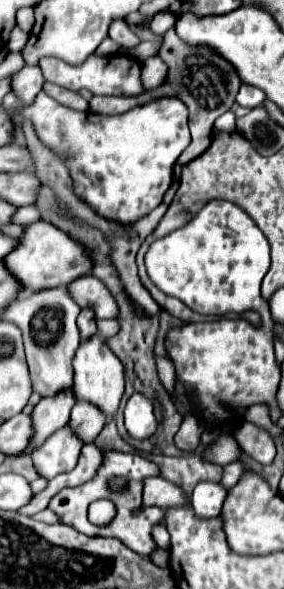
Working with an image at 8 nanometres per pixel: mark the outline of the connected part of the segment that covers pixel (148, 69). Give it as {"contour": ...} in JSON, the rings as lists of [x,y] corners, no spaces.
{"contour":[[[149,57],[142,61],[141,81],[146,90],[157,88],[157,85],[162,85],[167,76],[167,66],[158,57]]]}

